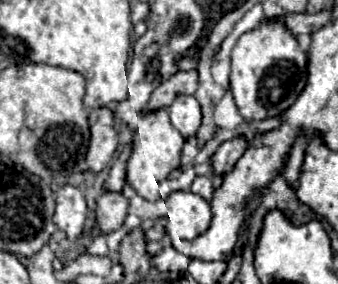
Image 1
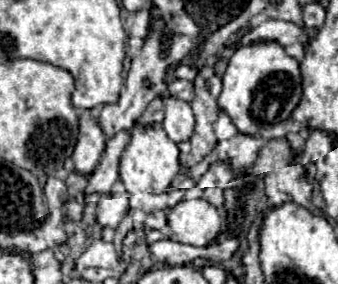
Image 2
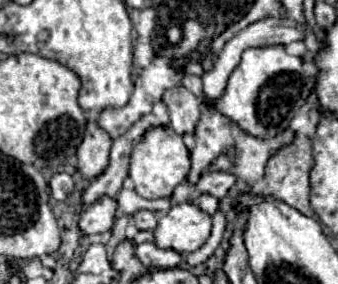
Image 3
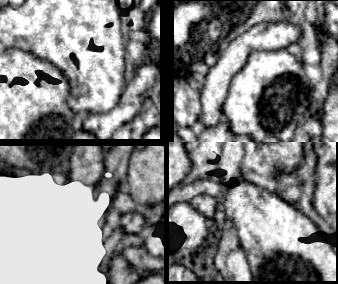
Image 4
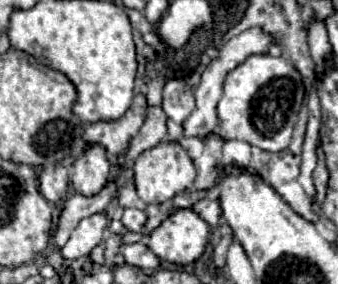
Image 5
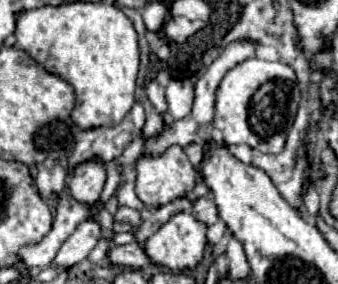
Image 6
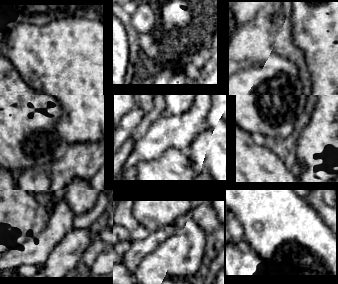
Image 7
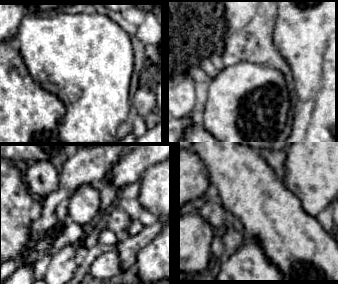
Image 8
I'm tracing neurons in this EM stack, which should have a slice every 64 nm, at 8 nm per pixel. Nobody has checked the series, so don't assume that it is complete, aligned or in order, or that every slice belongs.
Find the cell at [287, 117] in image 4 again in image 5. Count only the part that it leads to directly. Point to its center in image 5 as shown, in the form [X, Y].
[262, 101]

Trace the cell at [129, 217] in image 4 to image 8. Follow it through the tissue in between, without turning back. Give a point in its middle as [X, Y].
[119, 221]

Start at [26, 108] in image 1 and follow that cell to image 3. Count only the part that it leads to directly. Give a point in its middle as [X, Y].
[29, 107]

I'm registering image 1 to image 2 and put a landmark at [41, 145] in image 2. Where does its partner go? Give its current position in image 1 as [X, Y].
[52, 149]

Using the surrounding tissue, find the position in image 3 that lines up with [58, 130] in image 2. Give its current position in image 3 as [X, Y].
[66, 127]

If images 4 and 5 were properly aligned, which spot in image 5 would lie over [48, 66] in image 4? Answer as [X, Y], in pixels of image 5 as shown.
[57, 69]

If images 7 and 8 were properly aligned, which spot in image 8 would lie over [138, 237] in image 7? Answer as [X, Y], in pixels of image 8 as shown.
[143, 221]

